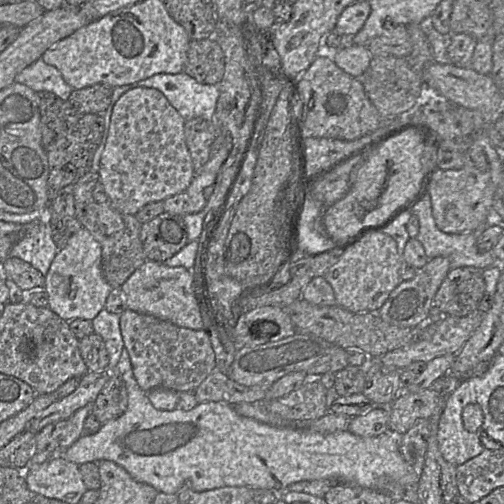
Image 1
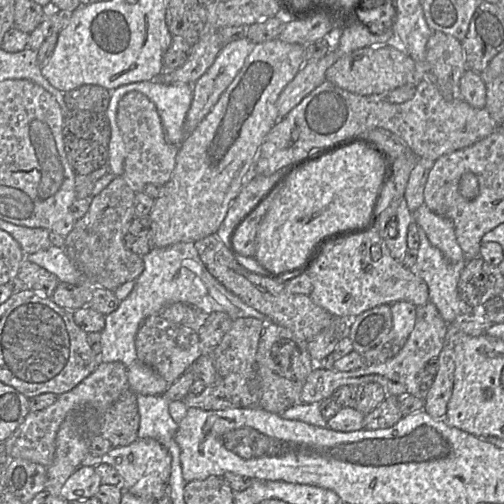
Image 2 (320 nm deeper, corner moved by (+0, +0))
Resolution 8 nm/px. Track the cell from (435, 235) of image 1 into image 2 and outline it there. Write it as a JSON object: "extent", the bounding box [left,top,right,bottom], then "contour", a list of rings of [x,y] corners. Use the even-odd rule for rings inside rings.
{"extent":[414,225,480,324],"contour":[[[419,225],[418,234],[420,239],[420,246],[417,251],[417,259],[414,267],[414,272],[427,284],[429,291],[429,302],[436,306],[443,320],[447,324],[451,324],[458,316],[464,313],[480,311],[469,308],[460,298],[458,293],[459,277],[461,271],[467,263],[467,260],[465,259],[457,263],[448,262],[441,251],[430,243],[426,233]]]}

